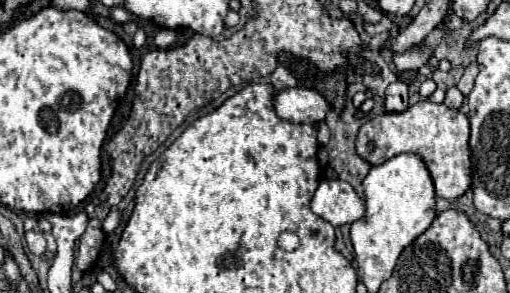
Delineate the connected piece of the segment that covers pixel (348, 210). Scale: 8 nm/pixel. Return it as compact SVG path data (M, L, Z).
M322 179L312 197L312 211L334 227L352 225L366 215L366 205L350 183L340 179Z

